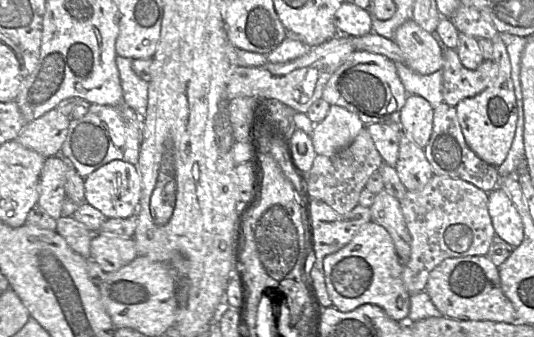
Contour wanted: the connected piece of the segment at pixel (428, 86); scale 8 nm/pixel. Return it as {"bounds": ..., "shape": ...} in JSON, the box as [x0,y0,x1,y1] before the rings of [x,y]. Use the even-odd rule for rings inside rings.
{"bounds":[395,63,444,108],"shape":[[[395,63],[397,73],[408,93],[425,98],[434,108],[444,102],[442,95],[442,71],[422,75],[411,70],[405,63]]]}

